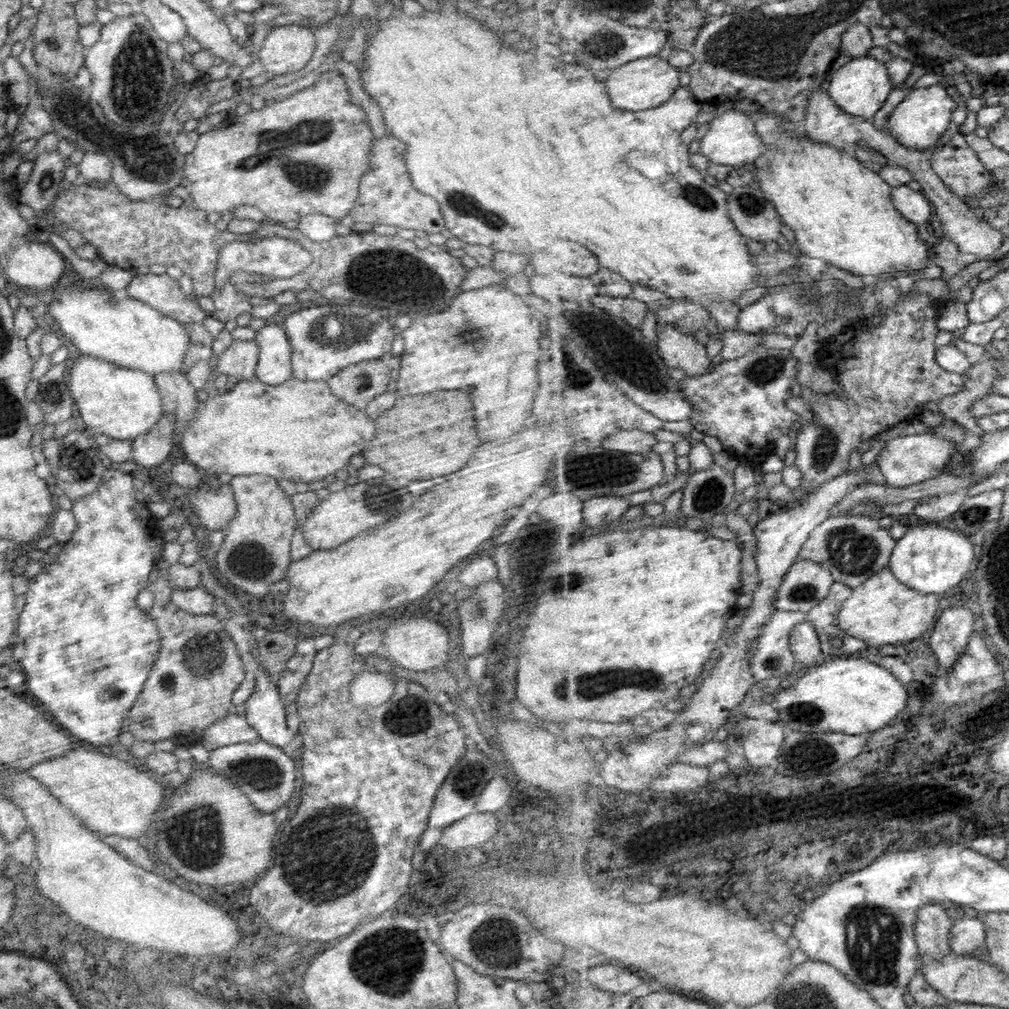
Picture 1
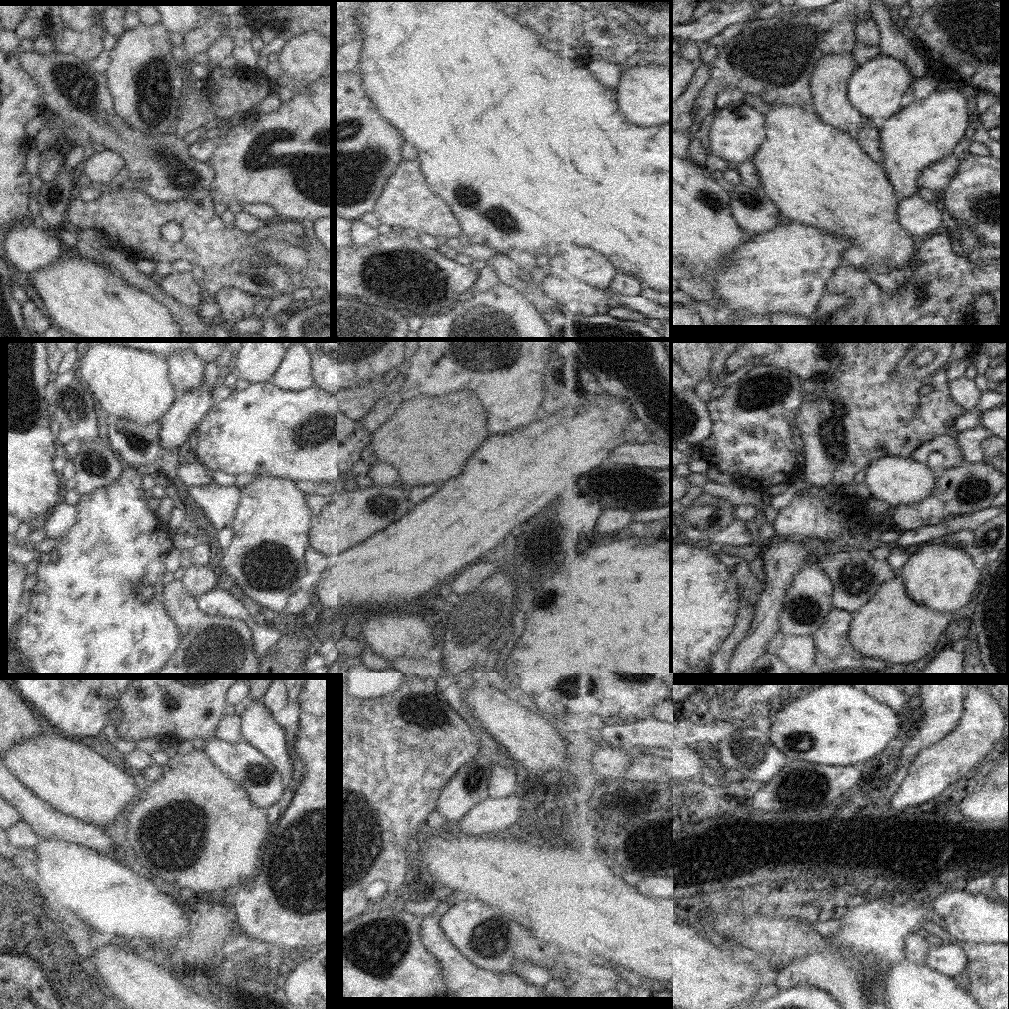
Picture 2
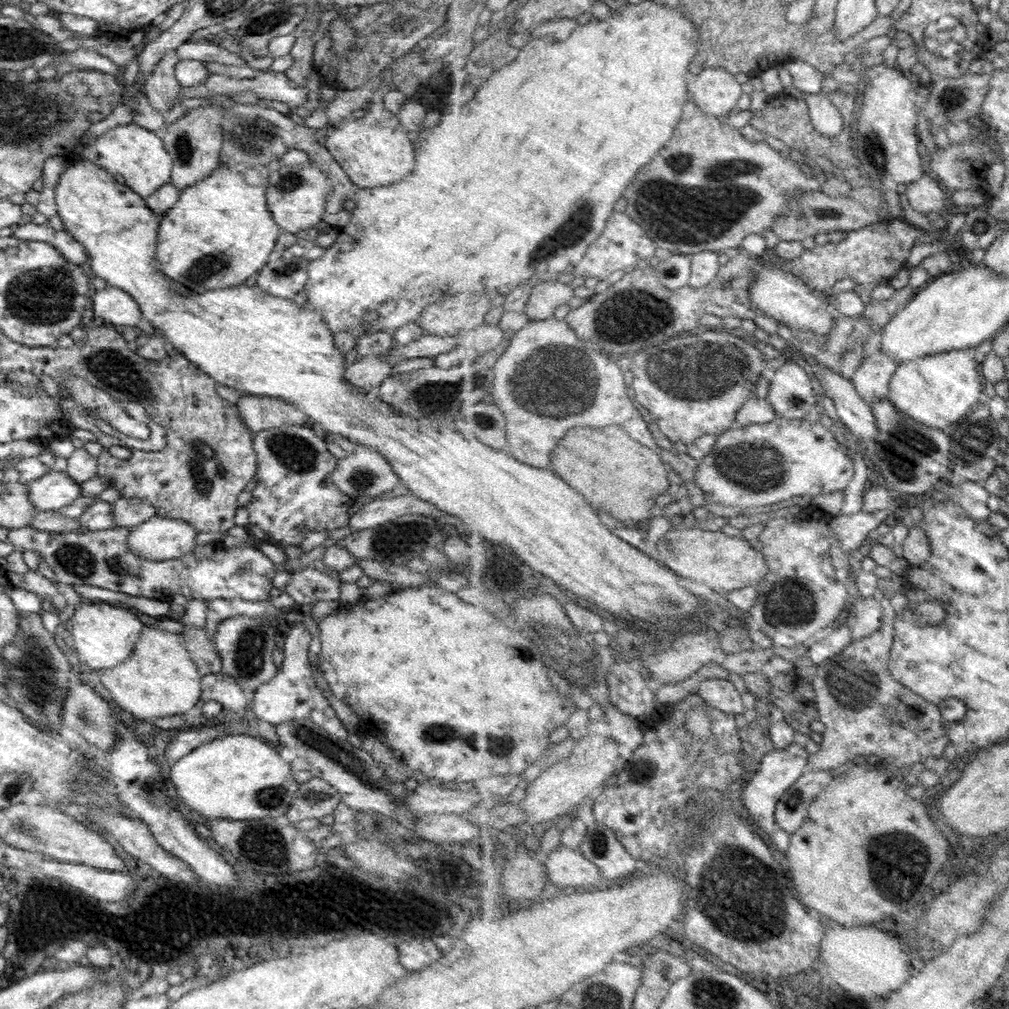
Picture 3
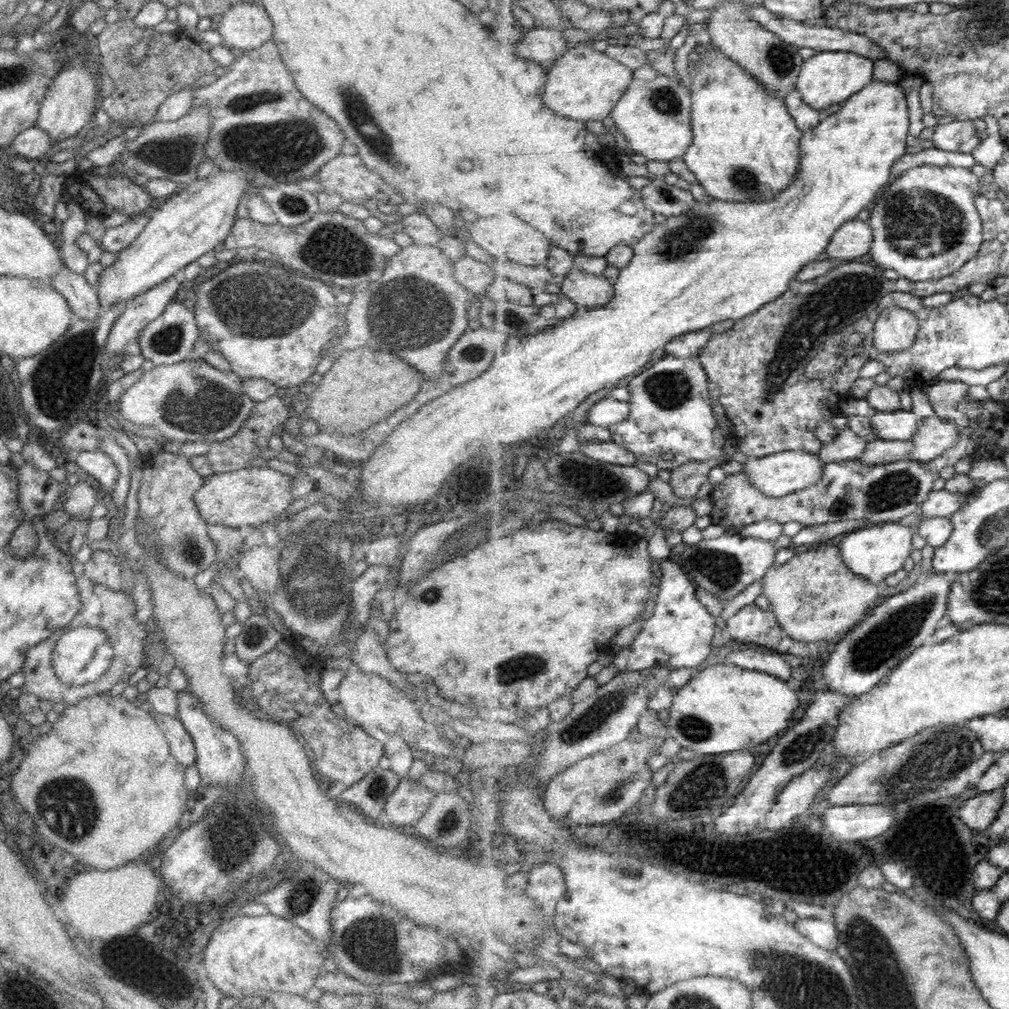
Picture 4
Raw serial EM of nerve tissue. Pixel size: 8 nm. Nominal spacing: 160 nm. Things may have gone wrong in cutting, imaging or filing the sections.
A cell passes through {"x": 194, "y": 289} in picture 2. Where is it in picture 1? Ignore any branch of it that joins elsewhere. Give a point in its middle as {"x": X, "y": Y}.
{"x": 160, "y": 292}

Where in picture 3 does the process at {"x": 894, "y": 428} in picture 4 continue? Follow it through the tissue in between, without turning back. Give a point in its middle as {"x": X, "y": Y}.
{"x": 54, "y": 489}

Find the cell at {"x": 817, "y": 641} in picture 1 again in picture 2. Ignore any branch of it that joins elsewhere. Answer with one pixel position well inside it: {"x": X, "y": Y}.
{"x": 799, "y": 651}

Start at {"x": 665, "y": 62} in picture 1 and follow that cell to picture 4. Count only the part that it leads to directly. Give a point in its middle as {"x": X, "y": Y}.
{"x": 585, "y": 84}

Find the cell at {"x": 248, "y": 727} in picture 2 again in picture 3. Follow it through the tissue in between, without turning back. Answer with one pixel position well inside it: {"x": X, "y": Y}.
{"x": 780, "y": 770}

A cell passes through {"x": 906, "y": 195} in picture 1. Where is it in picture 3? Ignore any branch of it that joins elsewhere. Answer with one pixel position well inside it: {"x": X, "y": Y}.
{"x": 110, "y": 307}

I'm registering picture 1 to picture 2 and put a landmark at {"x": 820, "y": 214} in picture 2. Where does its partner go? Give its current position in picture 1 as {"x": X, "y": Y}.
{"x": 807, "y": 210}

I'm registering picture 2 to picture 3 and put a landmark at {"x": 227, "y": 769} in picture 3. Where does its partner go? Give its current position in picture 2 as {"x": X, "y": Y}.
{"x": 831, "y": 715}

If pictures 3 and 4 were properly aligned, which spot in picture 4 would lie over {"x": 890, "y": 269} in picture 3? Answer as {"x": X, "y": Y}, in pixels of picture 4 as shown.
{"x": 76, "y": 210}

